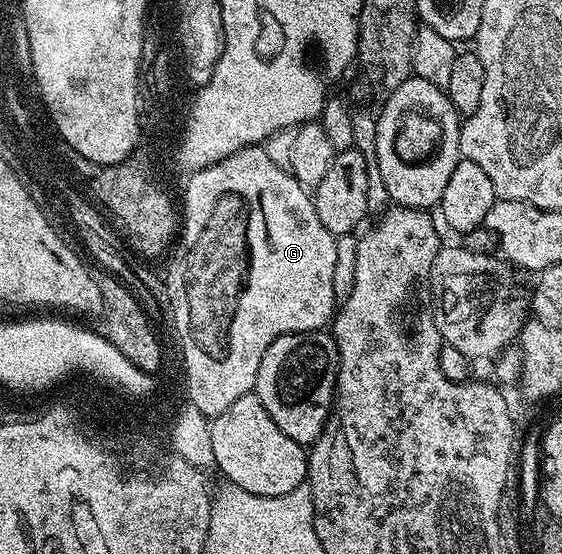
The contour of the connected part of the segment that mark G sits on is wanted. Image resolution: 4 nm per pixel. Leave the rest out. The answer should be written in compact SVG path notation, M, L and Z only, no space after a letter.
M262 146L238 150L234 154L222 158L217 164L198 169L187 178L189 179L188 185L182 191L182 197L188 202L188 209L183 211L182 219L182 223L187 227L187 235L184 236L183 247L180 247L179 259L172 268L169 304L173 308L180 342L183 383L186 385L187 399L192 399L189 400L191 407L196 408L202 415L215 418L218 414L222 414L222 410L226 410L234 402L238 402L238 398L242 398L247 392L255 389L258 366L262 366L262 354L266 354L270 342L291 332L321 331L333 319L338 307L334 288L335 262L338 259L337 237L333 236L330 230L326 230L326 226L322 226L322 221L319 220L316 213L313 197L293 178L289 169L274 166L274 162L270 162L270 158L266 158L266 150Z

